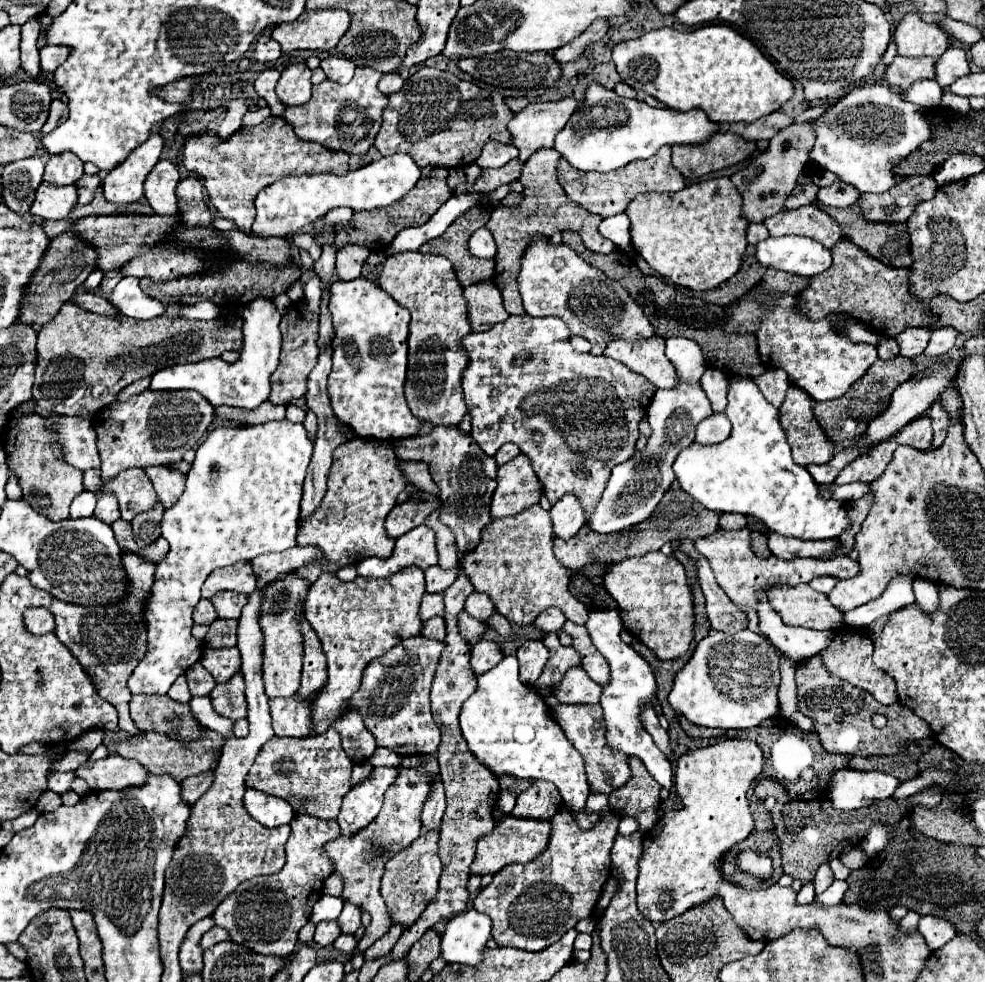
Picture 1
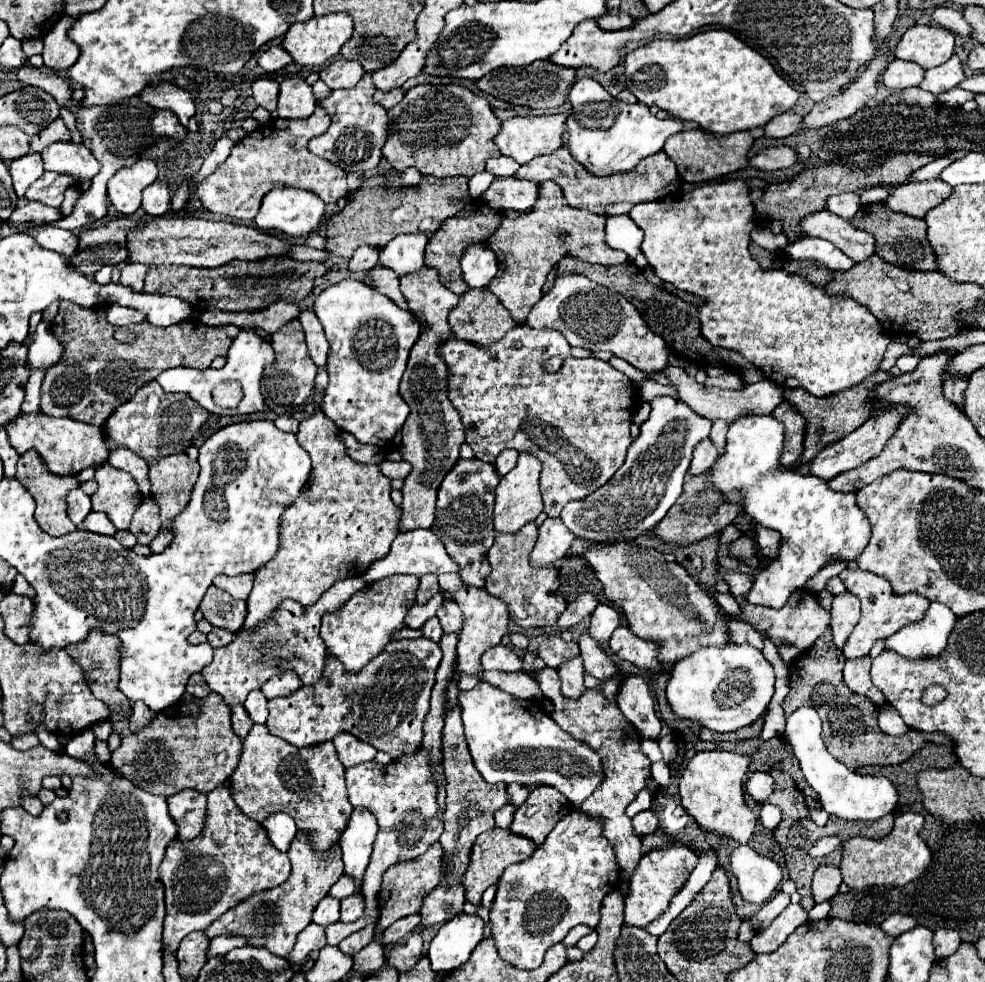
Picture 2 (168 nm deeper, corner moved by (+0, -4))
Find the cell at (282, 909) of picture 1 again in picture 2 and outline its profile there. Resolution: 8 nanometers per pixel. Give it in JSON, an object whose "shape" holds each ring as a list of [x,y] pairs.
{"shape":[[[297,831],[295,839],[291,841],[289,859],[291,875],[285,883],[249,895],[247,899],[243,899],[243,903],[237,903],[235,907],[231,907],[231,911],[225,911],[219,919],[215,919],[211,927],[207,927],[205,935],[209,939],[217,935],[243,935],[251,947],[263,947],[275,953],[277,957],[287,957],[291,953],[291,947],[295,945],[297,935],[311,923],[311,913],[317,903],[327,895],[329,887],[343,875],[339,845],[335,843],[329,853],[321,855],[311,847],[311,839],[305,831]]]}

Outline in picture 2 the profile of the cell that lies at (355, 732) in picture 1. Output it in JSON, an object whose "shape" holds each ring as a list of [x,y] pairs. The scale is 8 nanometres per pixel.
{"shape":[[[341,731],[333,739],[333,743],[335,743],[337,755],[345,767],[353,767],[353,765],[359,765],[365,761],[373,761],[375,753],[377,753],[375,747],[371,747],[369,743],[363,743],[361,739],[355,739],[353,735],[349,735],[345,731]]]}

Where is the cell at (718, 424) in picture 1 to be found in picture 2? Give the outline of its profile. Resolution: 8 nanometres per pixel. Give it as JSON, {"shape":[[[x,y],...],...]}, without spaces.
{"shape":[[[703,439],[703,443],[697,443],[695,445],[695,451],[693,451],[693,461],[691,461],[691,475],[699,475],[703,471],[707,471],[707,467],[717,459],[717,451],[715,451],[715,443],[711,443],[711,439]]]}

